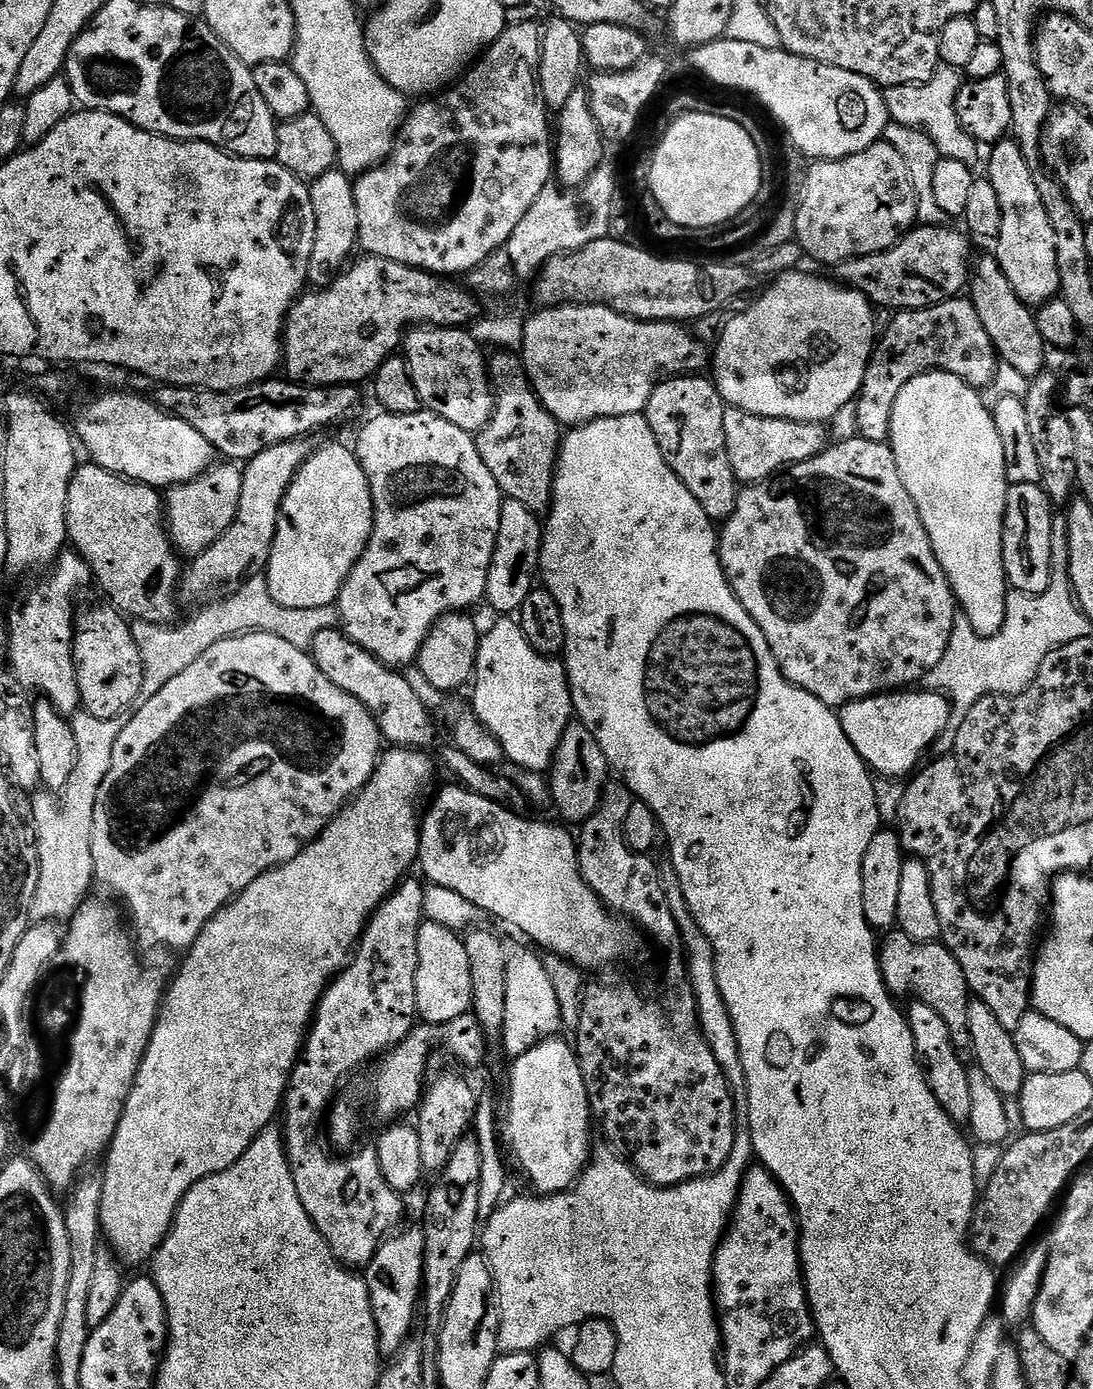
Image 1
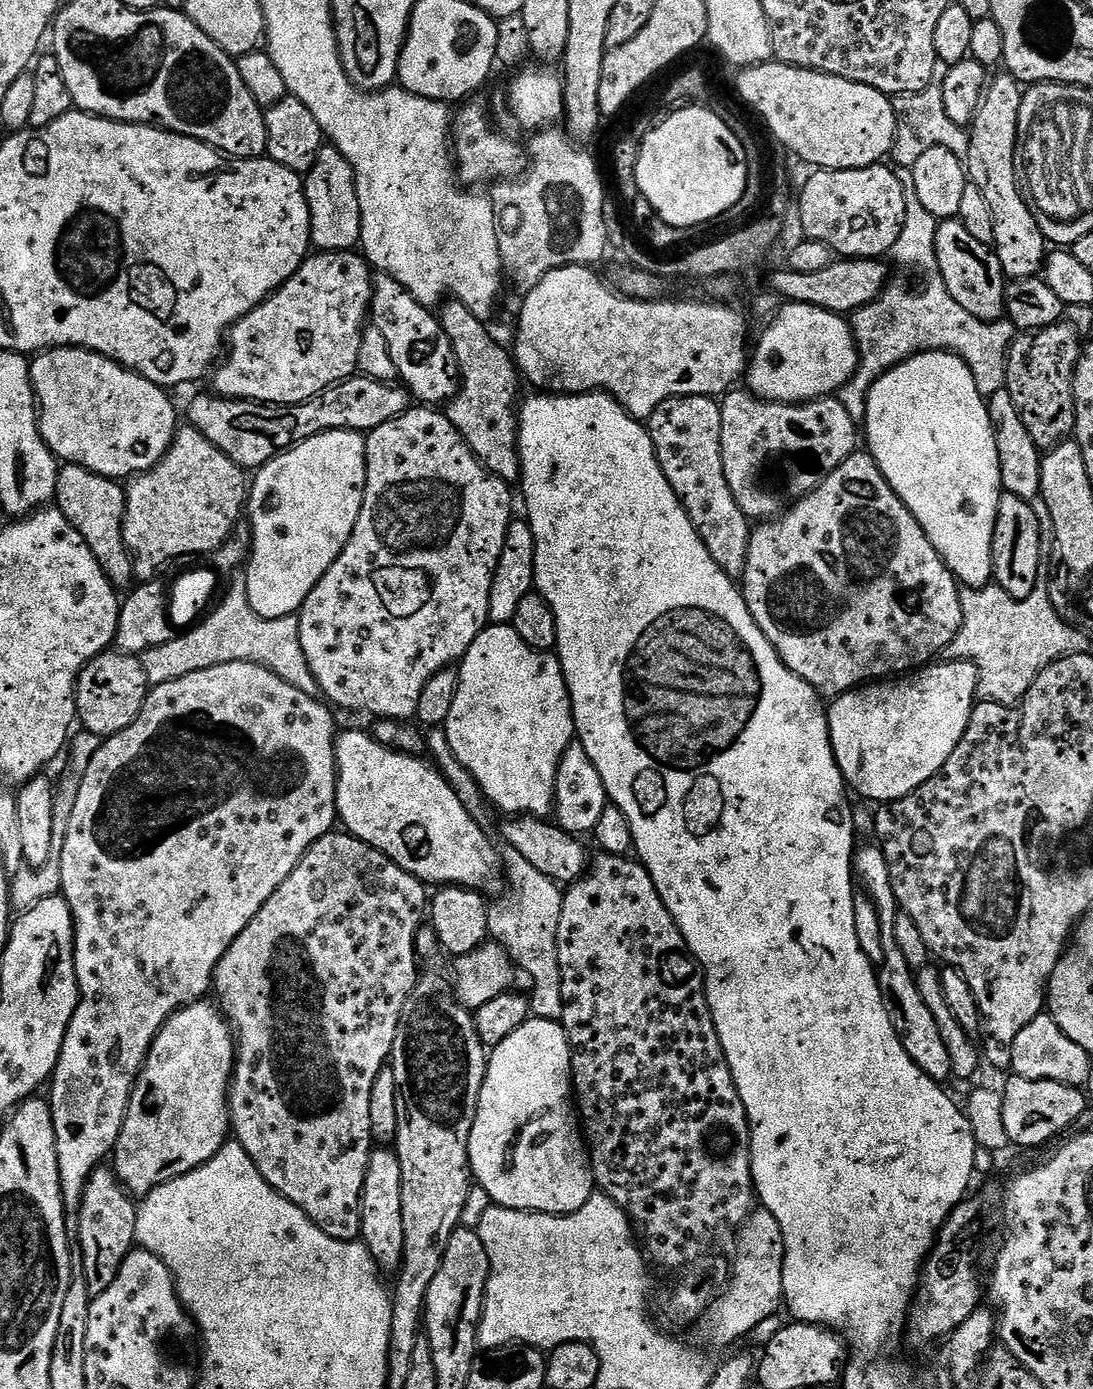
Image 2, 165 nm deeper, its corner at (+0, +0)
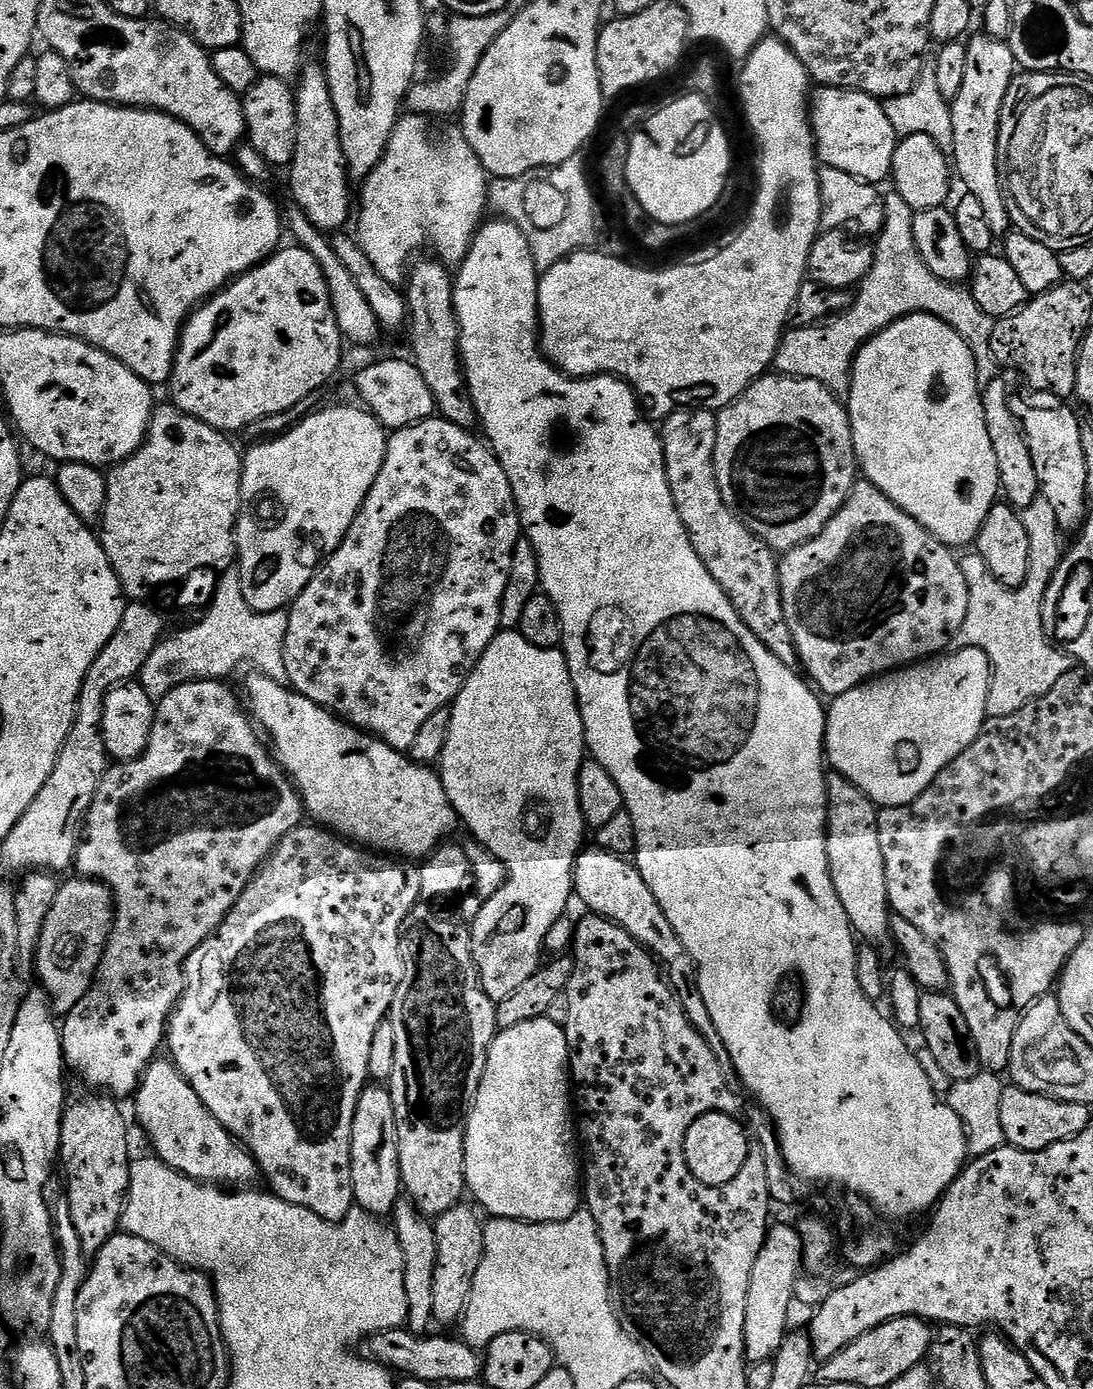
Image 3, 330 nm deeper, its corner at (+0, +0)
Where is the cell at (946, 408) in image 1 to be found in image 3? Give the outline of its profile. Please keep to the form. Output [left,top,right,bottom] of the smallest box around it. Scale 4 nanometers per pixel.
[846,312,1001,550]

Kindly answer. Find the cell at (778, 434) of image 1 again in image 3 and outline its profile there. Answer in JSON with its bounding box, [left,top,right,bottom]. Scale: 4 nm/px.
[714,374,858,554]

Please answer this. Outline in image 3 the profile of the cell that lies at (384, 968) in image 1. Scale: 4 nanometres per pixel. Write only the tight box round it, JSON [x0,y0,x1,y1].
[166,827,422,1224]

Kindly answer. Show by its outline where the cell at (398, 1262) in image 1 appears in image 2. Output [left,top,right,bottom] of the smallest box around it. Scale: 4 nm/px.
[360,1147,404,1274]

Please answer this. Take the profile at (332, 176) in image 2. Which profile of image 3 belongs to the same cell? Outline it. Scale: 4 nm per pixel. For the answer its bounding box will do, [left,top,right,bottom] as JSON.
[287,62,354,234]

